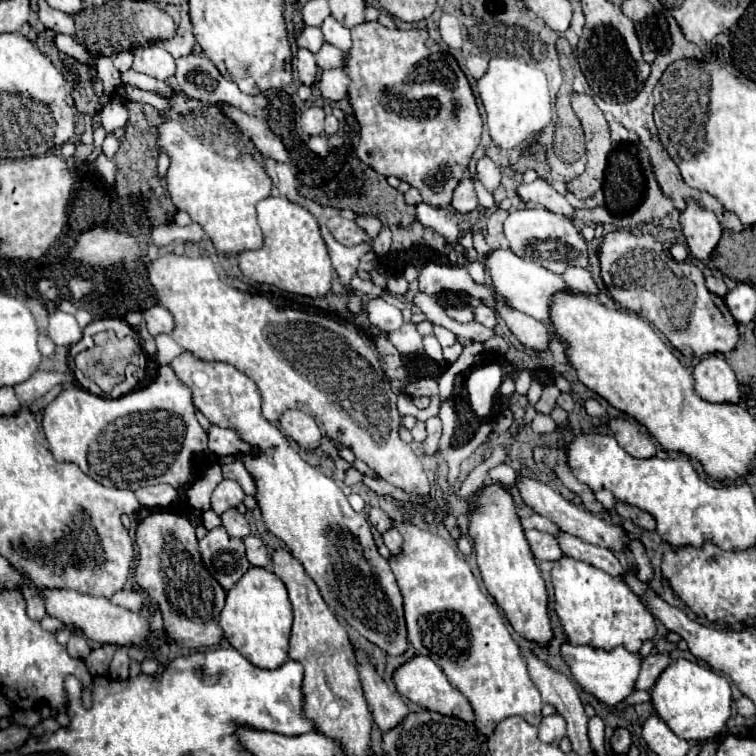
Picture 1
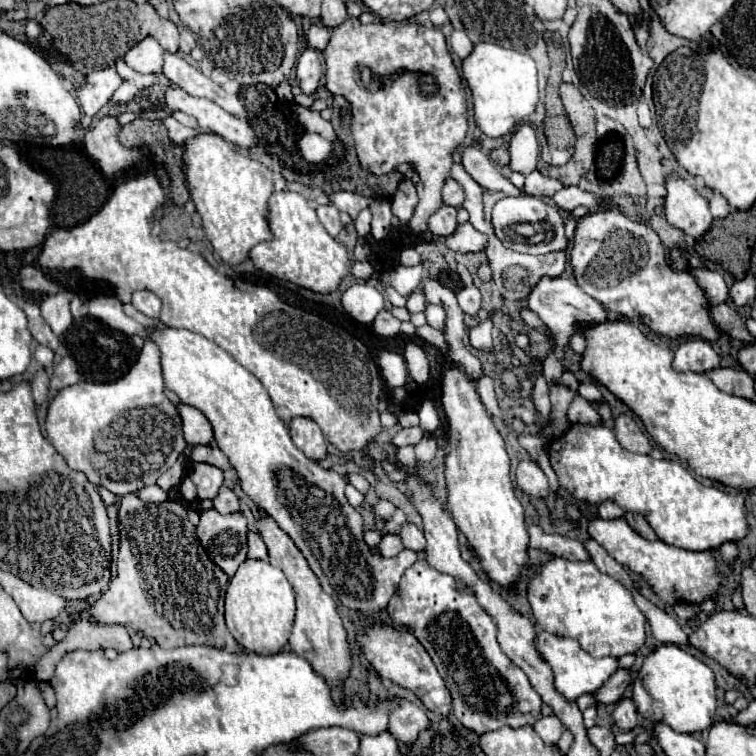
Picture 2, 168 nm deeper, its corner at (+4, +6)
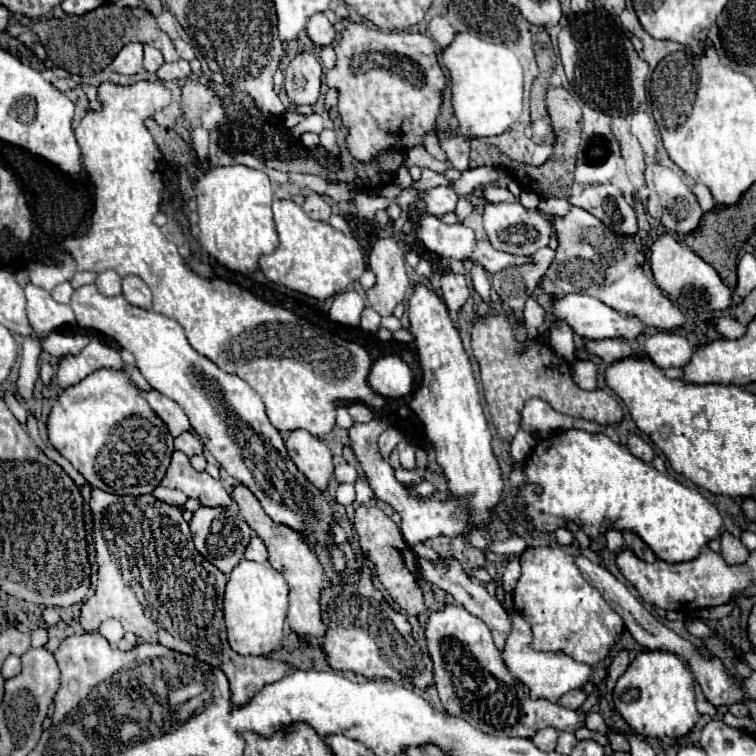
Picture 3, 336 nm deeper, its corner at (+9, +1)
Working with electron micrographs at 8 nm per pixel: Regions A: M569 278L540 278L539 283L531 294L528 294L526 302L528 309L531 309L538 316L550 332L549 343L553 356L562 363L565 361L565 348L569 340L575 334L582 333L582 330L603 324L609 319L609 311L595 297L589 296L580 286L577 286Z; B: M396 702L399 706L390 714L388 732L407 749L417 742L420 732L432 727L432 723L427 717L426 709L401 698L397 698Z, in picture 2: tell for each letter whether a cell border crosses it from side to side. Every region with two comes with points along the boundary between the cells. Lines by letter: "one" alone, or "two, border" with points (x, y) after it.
A: one
B: one

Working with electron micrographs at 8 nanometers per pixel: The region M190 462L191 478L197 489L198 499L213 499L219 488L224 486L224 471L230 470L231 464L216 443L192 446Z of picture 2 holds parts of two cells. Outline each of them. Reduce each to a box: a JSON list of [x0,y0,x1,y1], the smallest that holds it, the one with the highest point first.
[[191,443,231,471],[190,462,224,499]]

